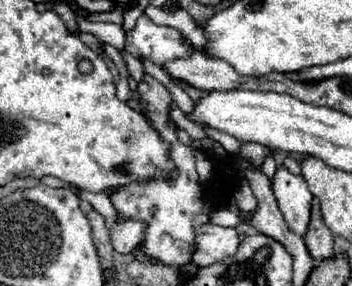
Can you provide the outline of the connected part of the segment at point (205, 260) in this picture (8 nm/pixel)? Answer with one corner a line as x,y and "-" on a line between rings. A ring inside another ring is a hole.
201,224
195,232
195,246
191,264
209,266
227,256
233,256
239,248
239,236
235,228
223,228
215,224

